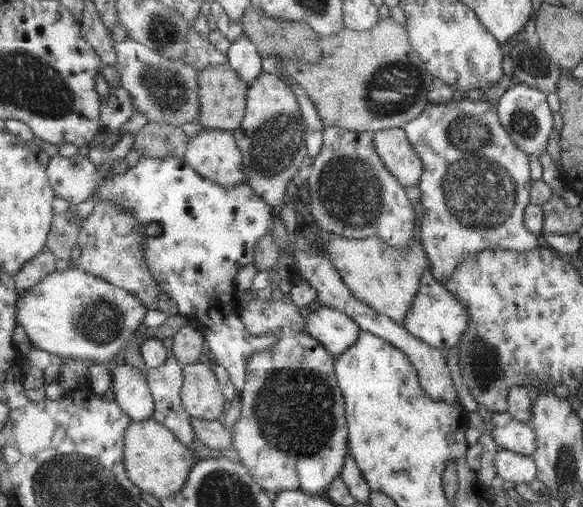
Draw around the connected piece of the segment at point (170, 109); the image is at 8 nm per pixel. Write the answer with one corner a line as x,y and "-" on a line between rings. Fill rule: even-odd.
123,22
109,29
117,52
117,70
122,87
133,96
137,112
147,114
149,123
181,127
185,123
199,122
201,101
199,95
199,72
181,60
172,60
157,53
148,45
129,35

